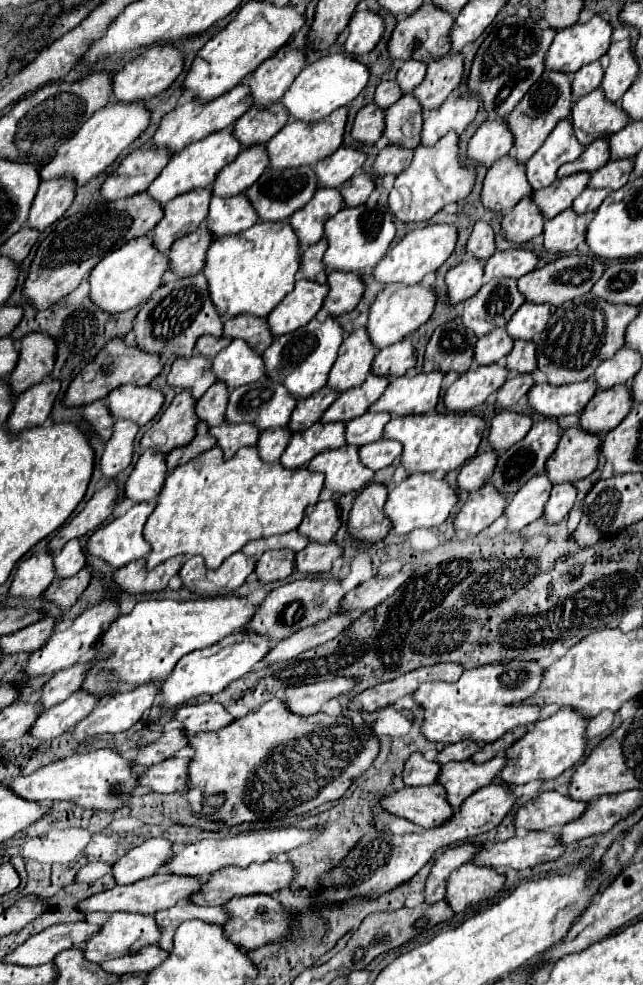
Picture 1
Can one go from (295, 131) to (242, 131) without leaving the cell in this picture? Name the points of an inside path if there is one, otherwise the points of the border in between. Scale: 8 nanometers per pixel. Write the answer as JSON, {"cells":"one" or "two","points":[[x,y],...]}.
{"cells":"two","points":[[265,146],[280,129],[286,126],[290,119]]}

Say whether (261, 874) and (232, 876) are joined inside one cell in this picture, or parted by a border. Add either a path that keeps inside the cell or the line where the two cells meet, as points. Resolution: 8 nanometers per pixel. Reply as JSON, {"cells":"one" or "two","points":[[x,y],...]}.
{"cells":"one","points":[[246,876]]}

